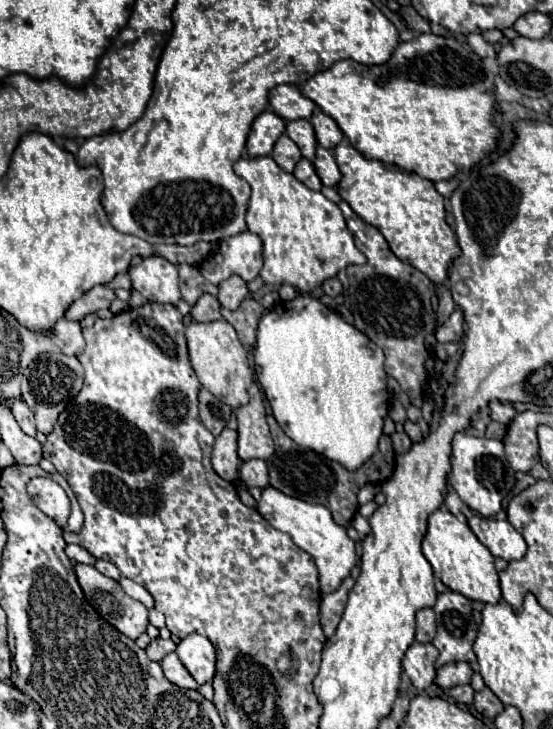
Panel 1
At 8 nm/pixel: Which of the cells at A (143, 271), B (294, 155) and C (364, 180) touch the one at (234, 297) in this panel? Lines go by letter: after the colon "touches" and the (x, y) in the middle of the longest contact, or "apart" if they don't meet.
A: apart
B: apart
C: apart

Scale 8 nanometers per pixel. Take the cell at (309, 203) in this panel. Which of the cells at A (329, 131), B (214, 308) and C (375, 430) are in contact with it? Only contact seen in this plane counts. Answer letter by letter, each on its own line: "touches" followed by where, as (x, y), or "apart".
A: apart
B: apart
C: touches (305, 292)

